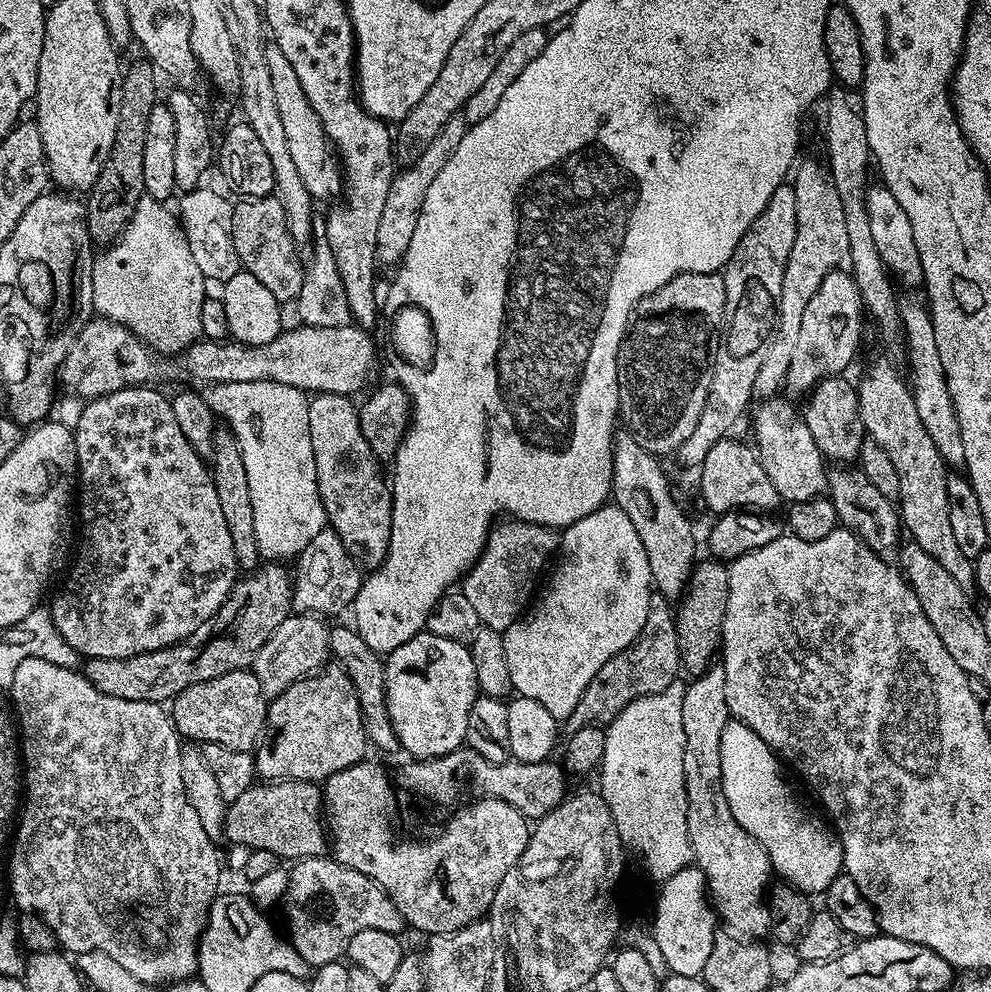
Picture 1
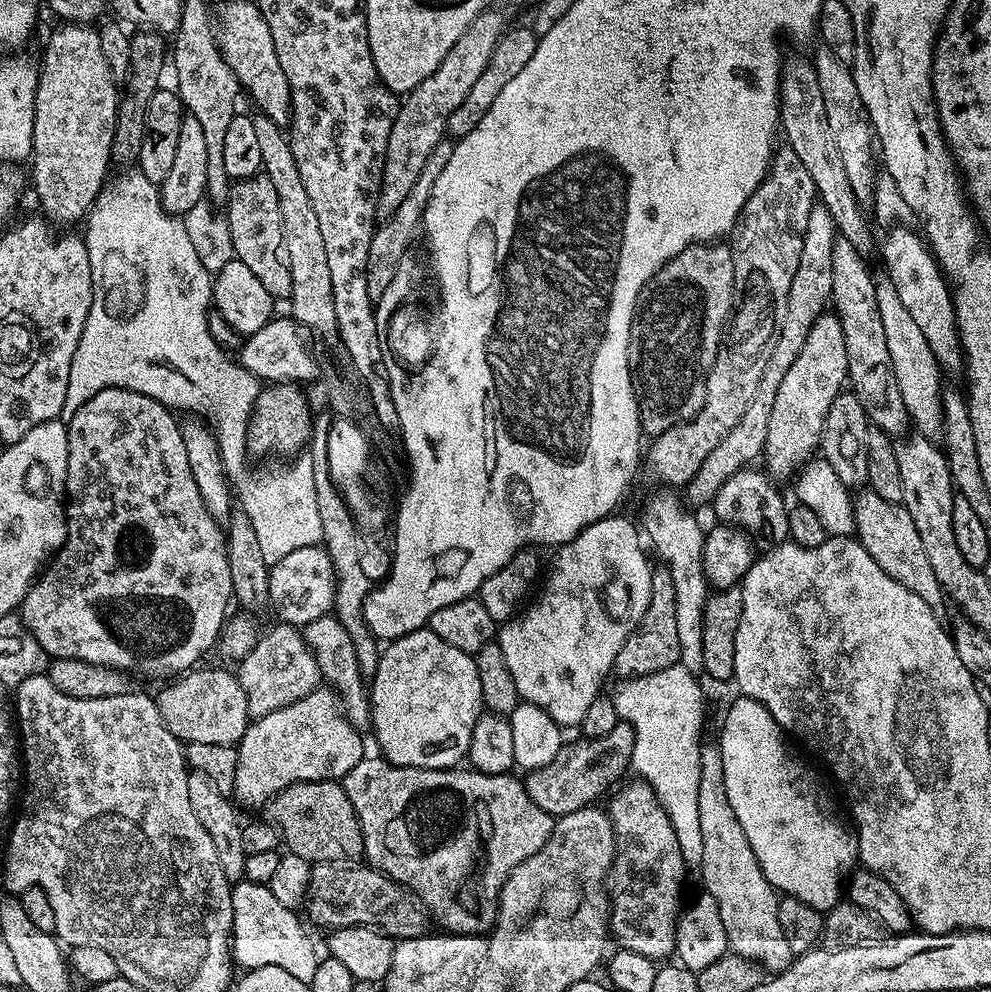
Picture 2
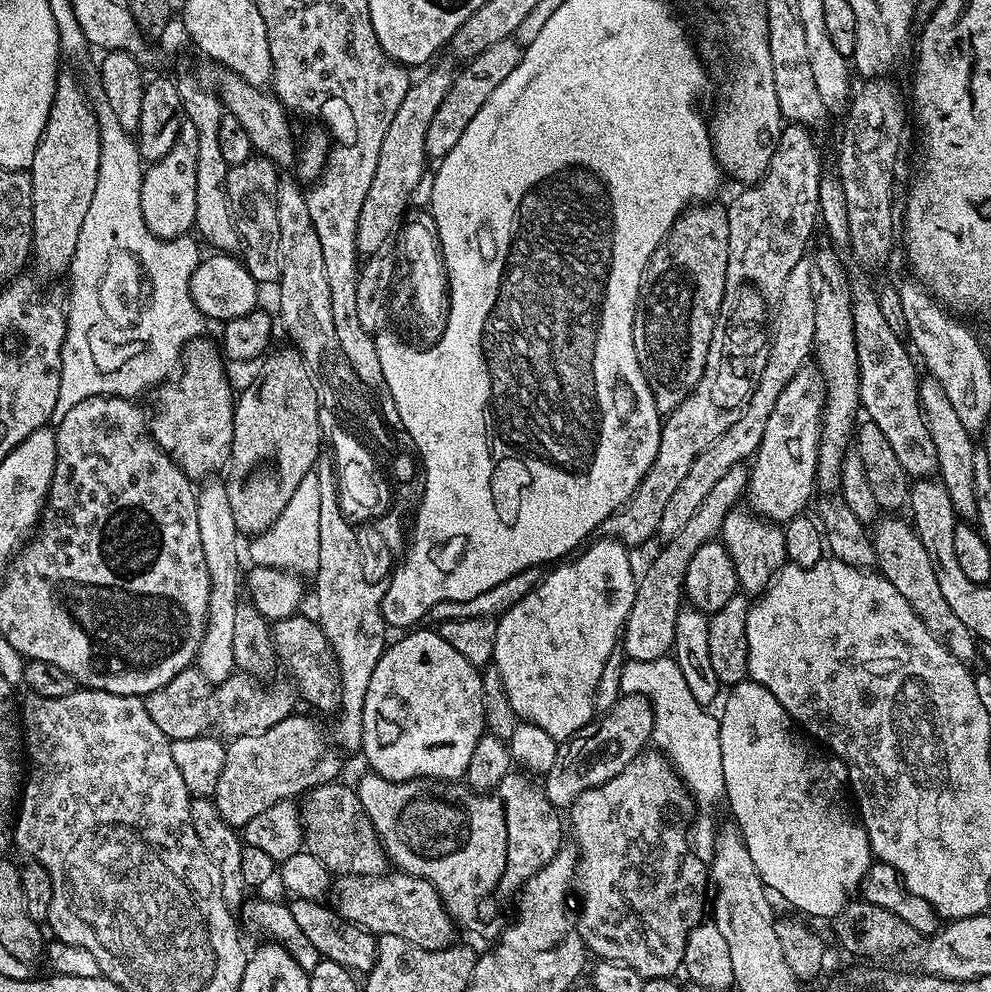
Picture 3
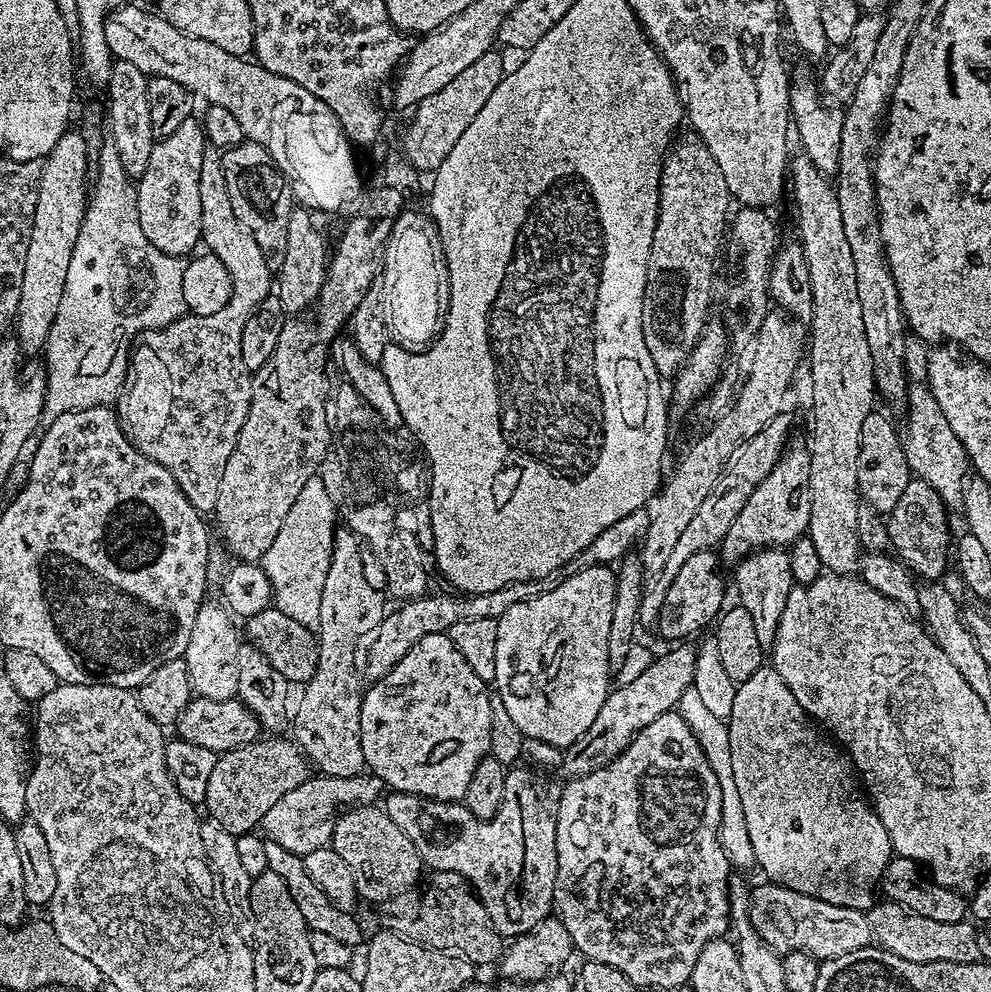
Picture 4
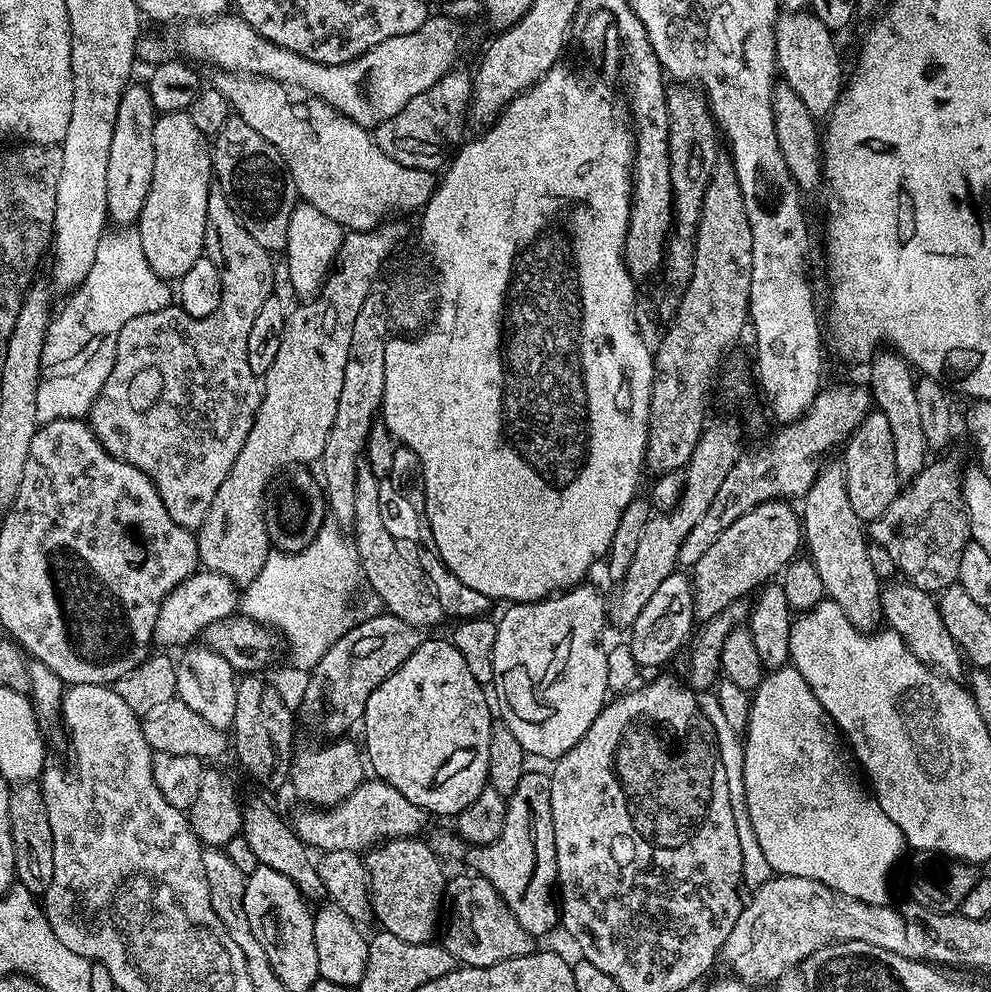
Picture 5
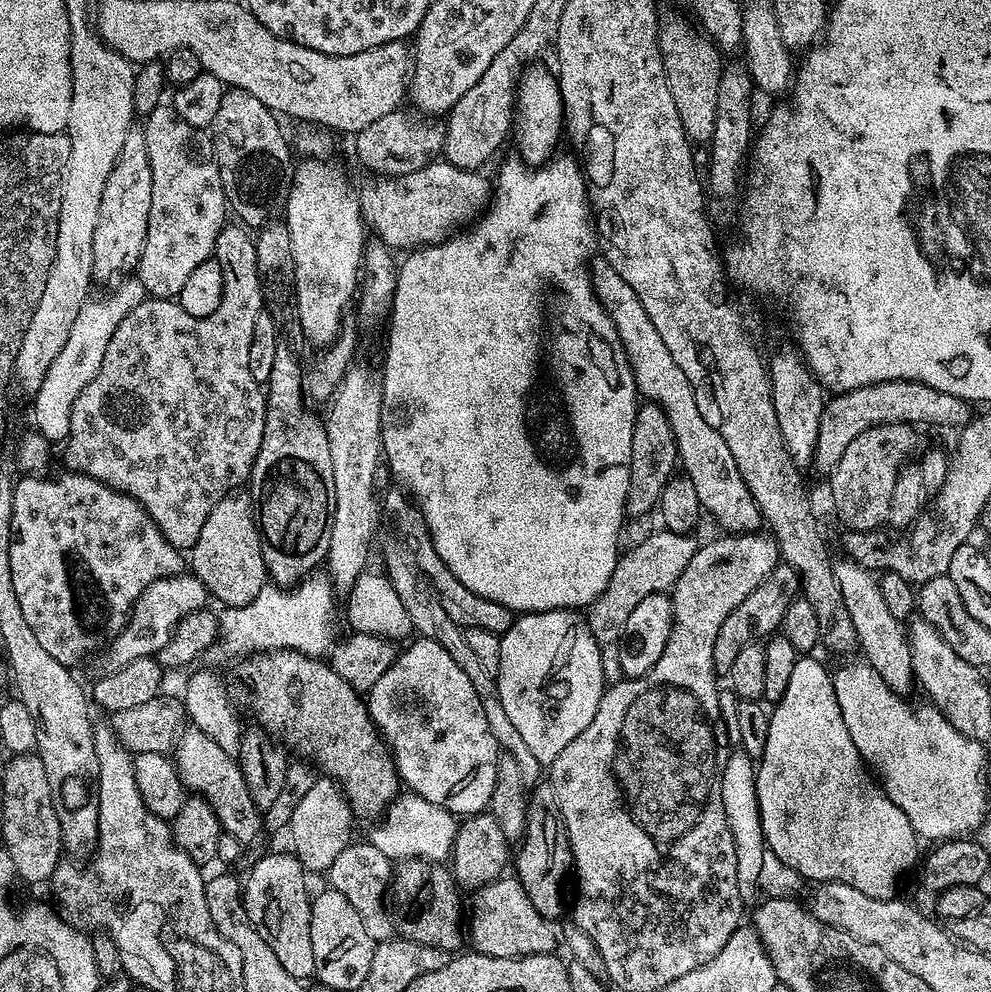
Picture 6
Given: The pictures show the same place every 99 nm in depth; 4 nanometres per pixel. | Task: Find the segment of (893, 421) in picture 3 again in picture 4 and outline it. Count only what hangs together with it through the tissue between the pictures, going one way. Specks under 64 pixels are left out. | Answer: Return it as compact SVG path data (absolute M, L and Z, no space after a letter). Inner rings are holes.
M913 383L909 387L907 412L908 421L904 428L902 424L902 443L909 473L915 479L925 480L930 486L934 486L945 505L963 505L964 483L970 475L968 455L962 442L958 442L954 430L950 430L950 422L946 422L934 394L923 383Z

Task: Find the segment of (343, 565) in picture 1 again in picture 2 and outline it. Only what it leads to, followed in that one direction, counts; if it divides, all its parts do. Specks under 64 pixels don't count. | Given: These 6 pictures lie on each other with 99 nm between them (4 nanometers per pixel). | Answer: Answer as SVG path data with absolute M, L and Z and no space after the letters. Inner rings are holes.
M320 544L314 546L302 546L286 554L286 558L278 558L278 562L271 565L268 570L270 578L270 590L268 602L270 612L276 615L275 619L281 624L295 624L303 626L314 622L314 618L322 618L329 615L336 606L336 575L330 554Z

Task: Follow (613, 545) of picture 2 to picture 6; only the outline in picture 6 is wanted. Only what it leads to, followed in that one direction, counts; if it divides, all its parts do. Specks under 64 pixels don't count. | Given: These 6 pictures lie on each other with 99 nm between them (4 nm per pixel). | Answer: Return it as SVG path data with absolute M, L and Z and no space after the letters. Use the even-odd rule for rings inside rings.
M570 608L550 612L525 612L517 615L513 619L510 630L500 637L500 644L501 658L494 679L496 692L500 695L500 701L502 702L502 710L506 710L510 722L514 722L514 730L518 730L518 734L522 734L522 742L526 742L526 746L530 746L530 754L534 754L534 758L538 758L541 765L551 766L554 758L558 758L558 754L562 754L562 750L566 750L566 746L570 746L570 742L574 742L574 738L578 738L578 734L582 734L582 730L586 730L586 726L590 726L594 714L598 714L598 702L604 696L606 687L602 674L602 658L600 657L602 646L590 634L587 619L579 611Z

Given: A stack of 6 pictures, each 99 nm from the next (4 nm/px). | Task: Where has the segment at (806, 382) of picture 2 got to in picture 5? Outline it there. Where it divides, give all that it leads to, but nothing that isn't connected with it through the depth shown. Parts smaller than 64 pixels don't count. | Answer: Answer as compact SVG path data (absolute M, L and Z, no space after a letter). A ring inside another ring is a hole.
M777 498L754 506L734 526L722 530L718 542L698 558L690 576L697 621L713 618L735 600L744 600L747 592L752 594L764 588L773 579L771 576L779 577L797 559L802 548L802 516L788 504L791 503Z

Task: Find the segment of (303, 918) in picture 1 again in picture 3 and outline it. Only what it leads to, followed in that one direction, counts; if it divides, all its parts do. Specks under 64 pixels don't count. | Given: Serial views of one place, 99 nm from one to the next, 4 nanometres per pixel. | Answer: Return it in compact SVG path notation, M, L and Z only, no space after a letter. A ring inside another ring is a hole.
M399 870L373 877L337 875L330 884L330 904L342 918L377 937L397 936L414 946L422 946L422 950L453 947L455 940L452 939L458 933L438 890L424 878L409 876Z

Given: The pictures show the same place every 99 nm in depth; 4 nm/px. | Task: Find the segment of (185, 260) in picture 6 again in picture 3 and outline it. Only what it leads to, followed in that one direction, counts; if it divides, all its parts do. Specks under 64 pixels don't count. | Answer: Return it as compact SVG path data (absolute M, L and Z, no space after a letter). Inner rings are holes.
M185 119L176 145L165 157L145 167L142 178L142 218L146 218L146 227L155 236L172 240L175 236L186 236L193 231L196 222L194 193L198 183L197 158L198 130L194 130L194 122Z

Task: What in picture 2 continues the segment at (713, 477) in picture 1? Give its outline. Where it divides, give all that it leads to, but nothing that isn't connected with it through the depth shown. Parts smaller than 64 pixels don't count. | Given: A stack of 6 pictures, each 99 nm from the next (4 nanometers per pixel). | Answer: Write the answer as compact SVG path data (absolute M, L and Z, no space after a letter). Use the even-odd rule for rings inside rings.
M740 469L722 484L710 506L719 523L743 529L763 549L774 548L789 539L788 509L777 486L765 471Z

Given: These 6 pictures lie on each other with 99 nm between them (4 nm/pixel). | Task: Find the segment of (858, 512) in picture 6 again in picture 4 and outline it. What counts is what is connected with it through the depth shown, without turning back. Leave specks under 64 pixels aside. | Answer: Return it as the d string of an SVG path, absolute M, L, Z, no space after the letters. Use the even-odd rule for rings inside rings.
M873 410L862 422L862 442L858 442L858 490L860 499L876 513L887 514L898 506L902 490L910 479L908 463L904 457L901 433L880 413Z

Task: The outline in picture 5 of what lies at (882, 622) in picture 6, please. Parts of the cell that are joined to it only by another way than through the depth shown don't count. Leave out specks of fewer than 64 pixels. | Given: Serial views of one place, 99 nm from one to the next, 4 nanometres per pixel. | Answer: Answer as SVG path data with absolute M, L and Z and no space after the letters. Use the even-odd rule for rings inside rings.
M825 463L814 486L802 498L802 504L802 536L811 562L822 578L825 597L842 606L842 614L850 618L858 631L869 633L879 629L884 620L880 597L882 581L870 564L865 525L858 514L854 514L854 506L850 506L846 494L843 463Z

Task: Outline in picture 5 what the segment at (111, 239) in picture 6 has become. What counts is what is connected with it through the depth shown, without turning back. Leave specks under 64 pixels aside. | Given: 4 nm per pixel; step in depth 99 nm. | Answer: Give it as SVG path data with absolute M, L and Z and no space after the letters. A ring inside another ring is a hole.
M129 83L122 102L118 102L114 138L110 138L110 162L106 166L106 206L109 221L116 226L132 226L139 221L154 178L154 122L158 113L147 83L136 83Z

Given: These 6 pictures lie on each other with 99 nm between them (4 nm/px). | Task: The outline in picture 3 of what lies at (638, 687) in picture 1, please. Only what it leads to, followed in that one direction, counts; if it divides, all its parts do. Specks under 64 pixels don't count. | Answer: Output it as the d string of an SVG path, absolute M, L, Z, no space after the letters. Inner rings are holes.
M743 463L736 464L722 478L718 478L714 490L706 494L702 506L674 534L665 544L664 549L648 564L648 569L639 573L634 594L634 606L630 606L628 620L624 623L622 633L622 651L628 660L641 660L650 662L654 658L662 658L673 651L675 642L675 622L682 607L684 596L684 575L690 558L698 546L702 546L707 540L717 539L720 535L720 527L723 519L741 503L742 497L748 491L749 469ZM740 500L740 502L739 502ZM681 600L681 601L680 601Z

